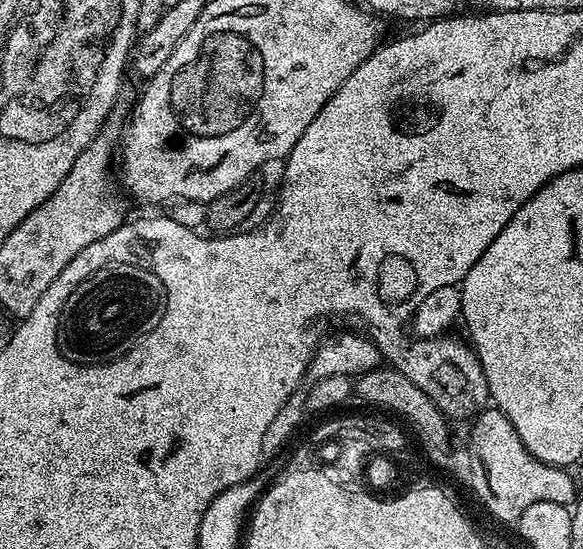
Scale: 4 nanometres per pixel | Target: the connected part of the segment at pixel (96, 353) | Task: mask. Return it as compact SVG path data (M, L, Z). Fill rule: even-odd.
M129 264L99 268L76 287L60 309L60 316L66 316L66 322L60 322L57 332L60 347L64 357L75 364L103 364L116 360L139 344L143 336L150 335L167 311L166 290L154 274Z

